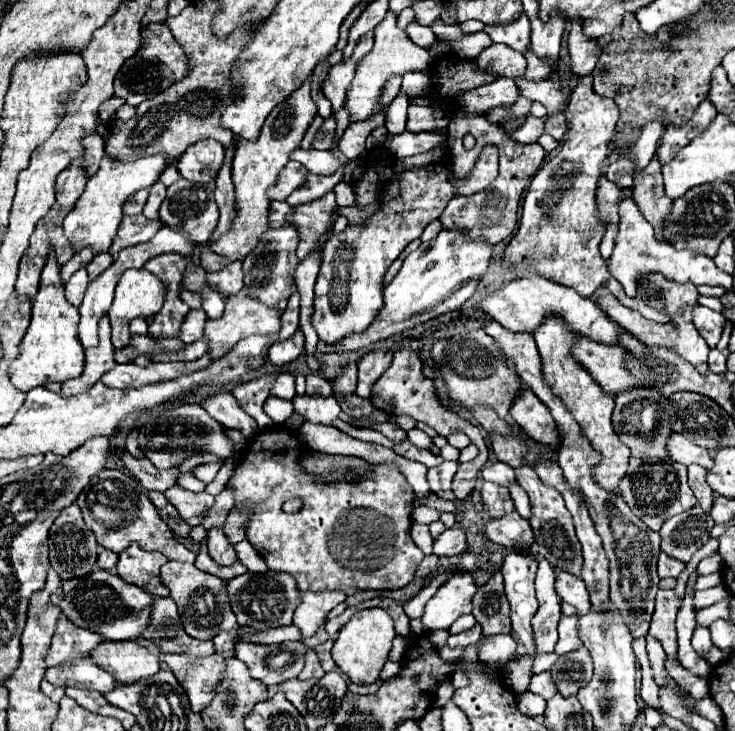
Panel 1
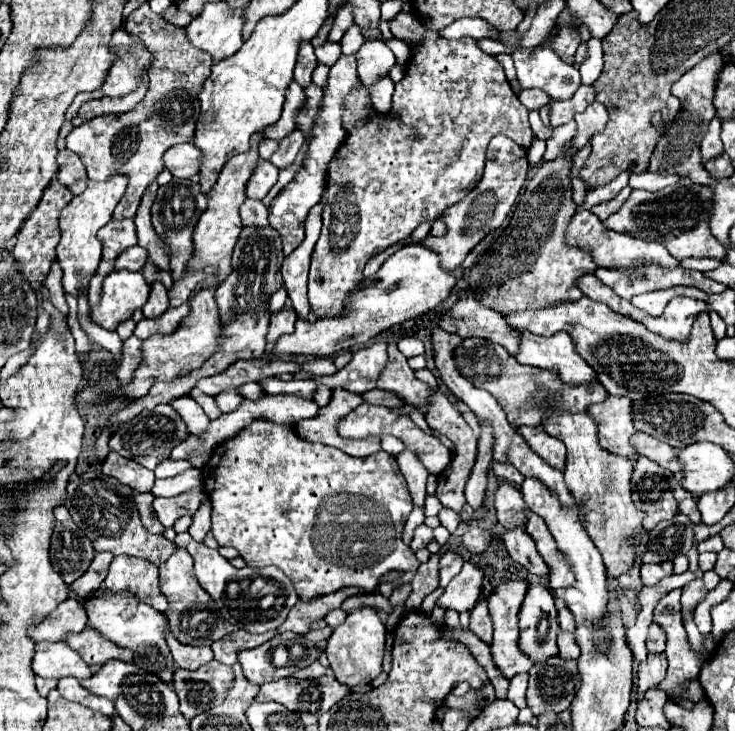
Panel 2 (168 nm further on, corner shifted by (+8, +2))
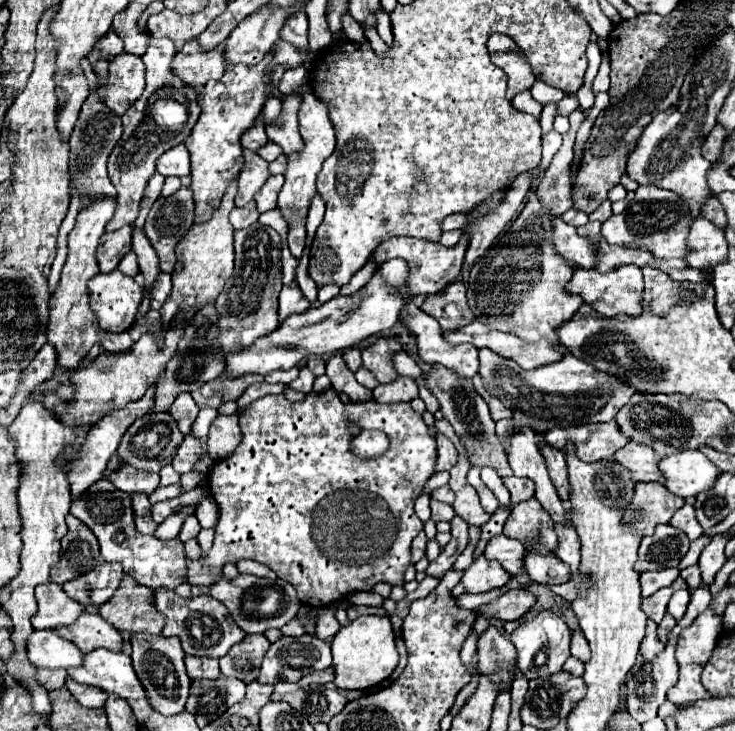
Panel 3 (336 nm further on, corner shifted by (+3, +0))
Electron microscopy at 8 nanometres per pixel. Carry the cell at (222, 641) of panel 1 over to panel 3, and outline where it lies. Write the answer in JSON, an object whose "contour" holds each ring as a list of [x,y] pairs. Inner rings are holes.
{"contour":[[[248,635],[242,643],[234,645],[222,659],[220,671],[222,675],[238,677],[244,683],[250,683],[258,677],[260,661],[268,651],[270,641],[264,635]]]}

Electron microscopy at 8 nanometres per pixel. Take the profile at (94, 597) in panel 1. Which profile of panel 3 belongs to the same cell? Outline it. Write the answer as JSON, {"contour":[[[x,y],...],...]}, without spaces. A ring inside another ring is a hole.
{"contour":[[[136,633],[130,637],[132,645],[132,665],[146,687],[146,695],[150,697],[150,705],[162,715],[176,715],[184,711],[184,703],[190,689],[190,677],[184,669],[184,651],[180,647],[178,637],[162,637],[152,633]]]}

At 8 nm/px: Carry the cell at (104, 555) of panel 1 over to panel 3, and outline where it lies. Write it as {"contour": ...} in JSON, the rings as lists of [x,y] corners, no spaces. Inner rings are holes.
{"contour":[[[102,563],[102,565],[94,567],[90,573],[64,583],[64,591],[68,593],[68,597],[82,603],[84,607],[102,605],[120,587],[122,573],[124,573],[122,565]]]}

